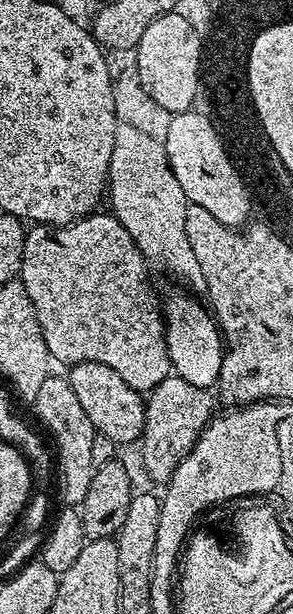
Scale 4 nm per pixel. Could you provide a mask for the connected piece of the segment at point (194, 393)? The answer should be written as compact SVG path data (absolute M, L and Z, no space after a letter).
M171 376L160 380L160 384L156 384L156 388L145 395L144 401L146 415L140 439L142 466L152 481L165 484L176 472L180 460L192 452L196 440L210 422L215 413L216 394L213 389L188 384L188 380Z

